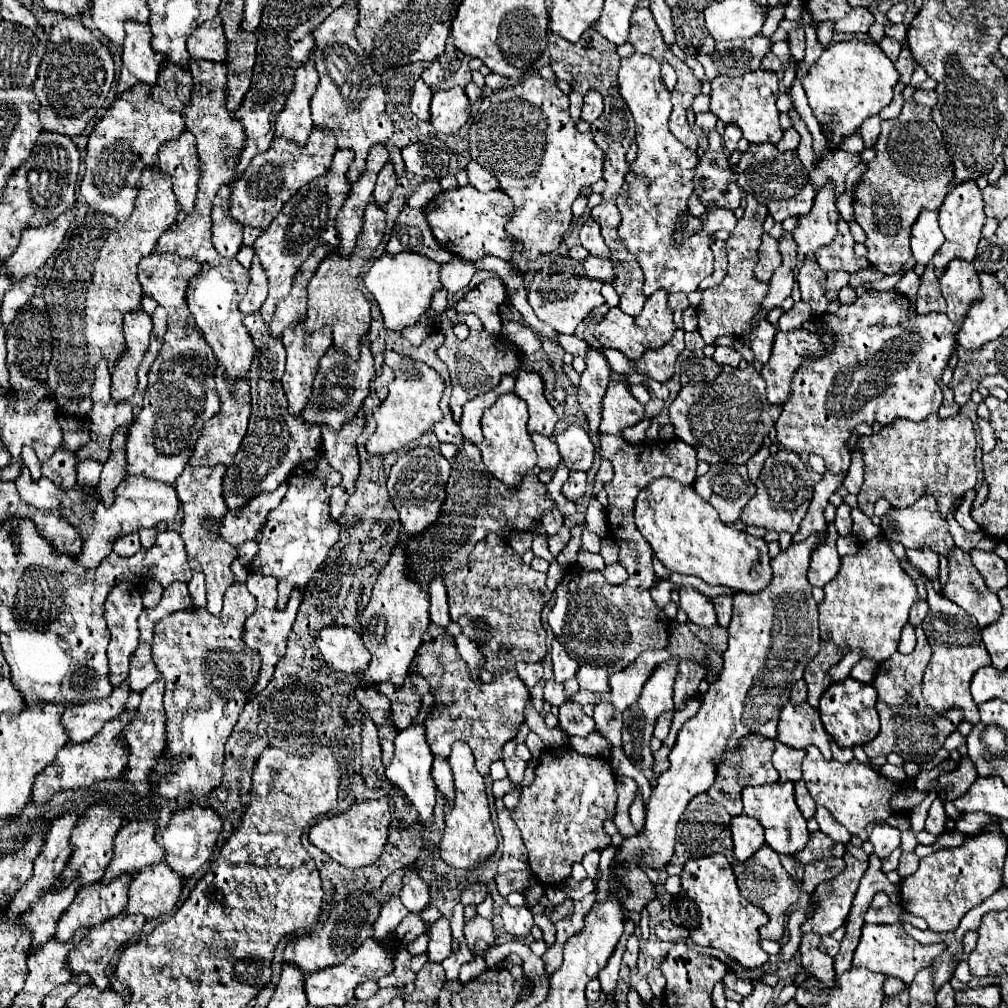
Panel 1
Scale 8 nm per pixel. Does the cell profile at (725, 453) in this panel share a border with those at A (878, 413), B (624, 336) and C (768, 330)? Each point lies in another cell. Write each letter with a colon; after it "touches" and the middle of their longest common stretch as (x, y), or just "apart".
A: touches (778, 417)
B: apart
C: touches (752, 353)

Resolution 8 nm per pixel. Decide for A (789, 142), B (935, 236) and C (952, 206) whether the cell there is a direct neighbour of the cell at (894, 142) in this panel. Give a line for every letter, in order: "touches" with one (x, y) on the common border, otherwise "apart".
A: apart
B: touches (912, 225)
C: touches (945, 196)

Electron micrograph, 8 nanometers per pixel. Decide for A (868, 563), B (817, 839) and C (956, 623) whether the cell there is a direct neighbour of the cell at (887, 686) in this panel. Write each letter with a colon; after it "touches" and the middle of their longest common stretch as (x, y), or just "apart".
A: touches (887, 658)
B: apart
C: touches (923, 676)

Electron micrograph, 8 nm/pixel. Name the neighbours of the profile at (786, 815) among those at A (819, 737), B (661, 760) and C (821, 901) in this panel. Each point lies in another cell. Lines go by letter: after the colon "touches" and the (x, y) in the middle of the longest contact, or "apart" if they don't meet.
A: apart
B: apart
C: apart

